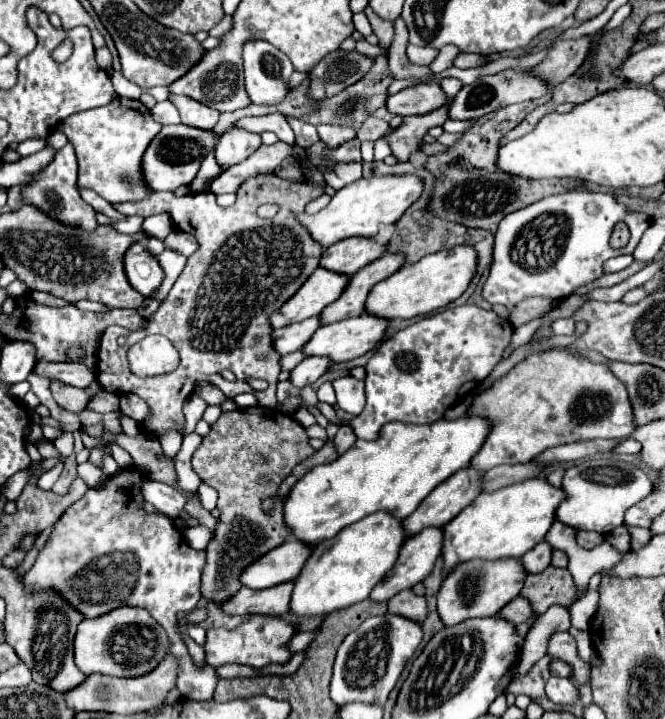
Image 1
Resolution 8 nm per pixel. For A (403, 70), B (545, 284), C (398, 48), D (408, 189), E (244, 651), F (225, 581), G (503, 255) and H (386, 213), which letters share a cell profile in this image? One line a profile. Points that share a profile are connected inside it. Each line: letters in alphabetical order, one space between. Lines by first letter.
A C
B G
D H
E
F

